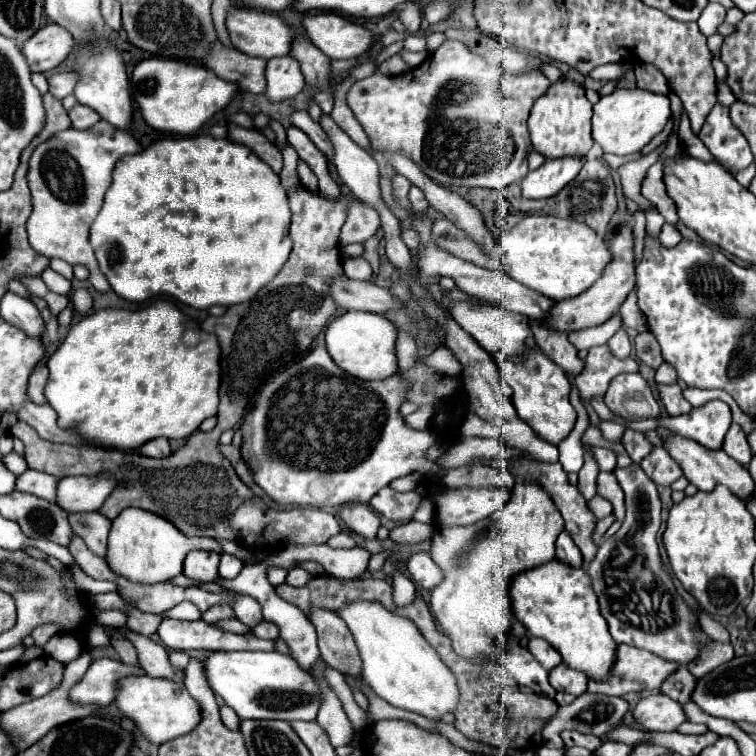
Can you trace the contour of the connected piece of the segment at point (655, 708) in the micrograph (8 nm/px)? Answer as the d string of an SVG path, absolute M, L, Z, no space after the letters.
M652 694L648 698L642 698L634 708L634 718L642 730L660 732L678 730L680 724L686 722L682 706L666 694Z

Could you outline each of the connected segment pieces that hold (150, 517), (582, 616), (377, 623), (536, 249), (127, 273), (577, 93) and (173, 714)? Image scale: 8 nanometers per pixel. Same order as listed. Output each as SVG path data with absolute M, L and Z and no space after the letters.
M130 506L128 510L122 510L122 514L116 516L112 522L106 560L116 574L122 574L132 582L156 584L178 576L182 572L182 562L186 554L192 550L214 550L219 554L223 553L216 540L188 538L186 534L180 534L180 530L176 530L176 526L172 526L172 522L168 522L166 518L160 518L150 510Z
M558 558L540 564L526 574L518 574L510 582L510 600L514 616L526 626L530 636L544 638L576 670L584 670L590 678L604 678L614 662L616 642L608 632L608 624L600 614L598 598L592 590L592 578L584 568L568 566Z
M352 602L342 606L338 616L348 624L358 644L360 658L364 662L362 678L380 698L396 708L430 720L440 720L444 714L456 710L460 702L456 676L448 670L448 666L444 666L436 650L424 640L410 620L388 612L378 602Z
M530 216L518 222L500 240L506 252L508 276L524 286L552 298L554 302L574 298L588 290L612 262L608 244L586 224L570 218Z
M198 132L198 134L186 136L186 138L156 140L148 148L144 148L140 154L124 156L124 158L120 158L120 162L116 162L116 166L112 170L112 186L108 188L108 192L104 196L104 206L98 212L98 216L90 228L90 244L96 252L100 270L104 272L112 290L118 296L122 296L130 302L144 302L158 294L170 294L192 308L204 310L214 304L234 306L234 304L240 304L240 302L252 298L262 286L266 286L282 270L282 264L288 260L288 254L292 250L292 240L288 234L290 220L292 220L292 212L290 212L286 190L280 184L280 176L264 160L256 158L256 154L252 154L252 150L248 150L246 146L240 146L228 138L220 140L220 138L210 136L208 132Z
M566 76L552 82L530 110L528 130L530 130L534 150L544 154L546 160L564 158L564 156L586 158L588 150L594 144L590 134L590 126L592 126L590 118L592 118L592 104L588 102L582 84Z
M126 676L116 682L116 708L130 718L140 734L152 744L164 744L172 738L188 734L200 722L200 708L182 684L150 676Z

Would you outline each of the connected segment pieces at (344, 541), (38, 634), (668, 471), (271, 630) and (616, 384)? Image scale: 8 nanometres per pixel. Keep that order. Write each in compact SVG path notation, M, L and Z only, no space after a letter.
M340 532L336 538L330 538L330 548L354 548L354 540L350 534Z
M42 624L42 626L34 628L30 636L34 638L34 644L42 648L42 646L44 646L44 644L46 644L46 642L56 634L56 632L60 632L60 628L58 628L56 624Z
M654 446L652 452L640 462L640 466L652 482L662 486L670 486L674 480L682 476L680 466L672 458L668 458L668 452L662 446Z
M267 621L260 622L257 626L252 629L253 634L265 640L276 640L279 637L279 629L278 627Z
M618 374L604 396L606 406L620 418L660 418L662 406L654 398L650 384L640 374Z

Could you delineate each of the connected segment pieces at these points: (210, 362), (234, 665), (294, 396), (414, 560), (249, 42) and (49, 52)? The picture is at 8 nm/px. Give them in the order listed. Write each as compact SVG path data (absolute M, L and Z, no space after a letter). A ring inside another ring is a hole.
M157 299L142 310L102 308L84 316L84 320L70 328L46 366L50 370L46 398L58 412L58 424L62 428L76 426L84 438L96 440L106 448L138 448L158 436L176 440L186 438L196 432L206 418L216 416L220 402L222 370L216 336L204 332L194 320L165 299ZM186 330L196 330L200 334L196 346L184 344L182 336Z
M214 652L206 662L206 676L210 682L210 688L224 698L224 702L240 716L240 720L246 718L272 718L272 720L304 720L310 722L316 718L322 702L322 690L314 678L312 672L302 670L292 656L282 652Z
M312 346L304 358L276 372L258 392L252 408L244 416L242 430L242 458L252 472L256 484L278 504L290 506L344 506L348 502L370 502L370 498L392 480L420 472L436 478L448 486L498 486L512 490L512 476L494 466L474 464L464 468L442 470L436 462L424 458L424 452L436 442L432 430L412 430L404 424L398 408L404 402L406 384L398 376L386 380L360 380L340 370L326 348Z
M418 552L418 554L412 554L406 562L406 568L408 572L412 574L412 580L426 588L426 590L432 590L434 586L438 586L442 580L444 580L444 574L442 570L436 566L436 562L430 558L428 552Z
M234 8L226 18L226 28L230 32L230 40L236 50L258 56L258 58L276 58L276 56L288 56L294 42L294 30L278 16L262 10L250 10L250 8Z
M46 24L32 38L28 38L28 42L24 42L22 54L26 56L32 72L48 72L66 60L72 46L74 38L68 30L56 24Z

